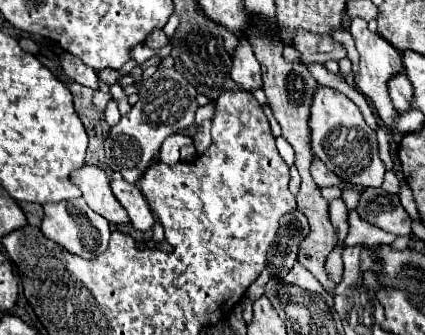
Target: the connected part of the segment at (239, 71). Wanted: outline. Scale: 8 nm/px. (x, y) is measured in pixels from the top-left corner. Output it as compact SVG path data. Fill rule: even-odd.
M239 40L239 46L235 50L233 56L233 68L231 68L231 78L237 86L241 86L243 90L251 92L255 88L261 88L261 66L249 46L249 42Z

